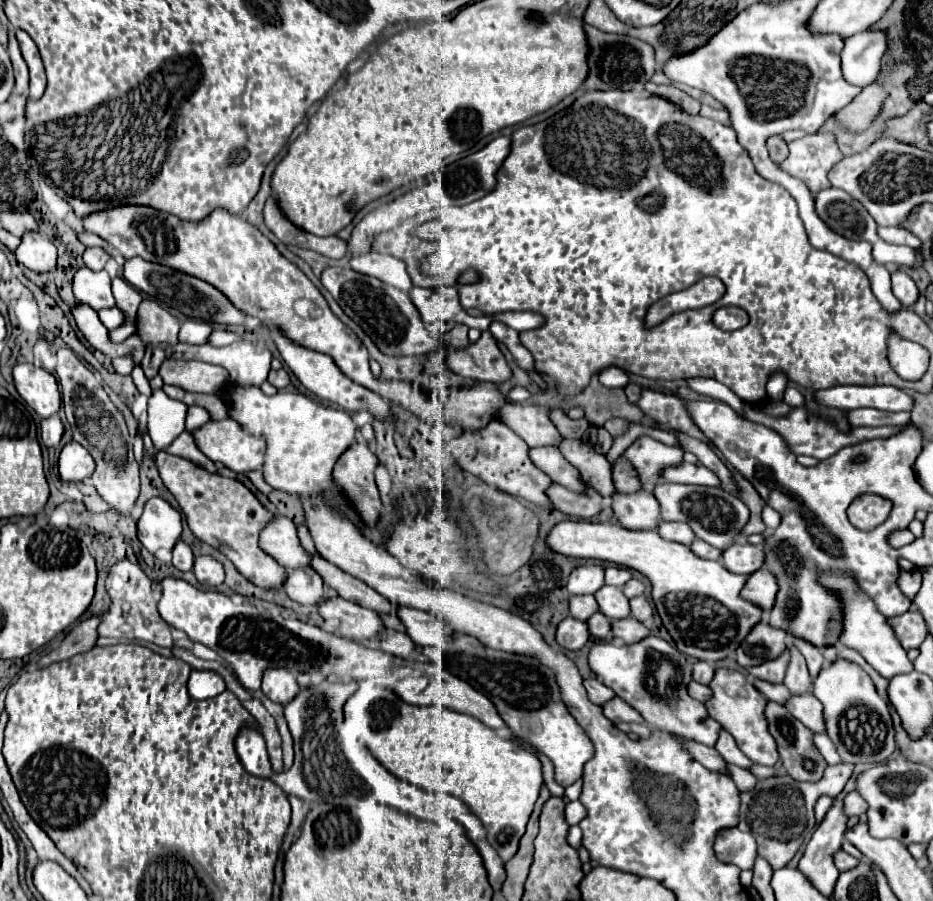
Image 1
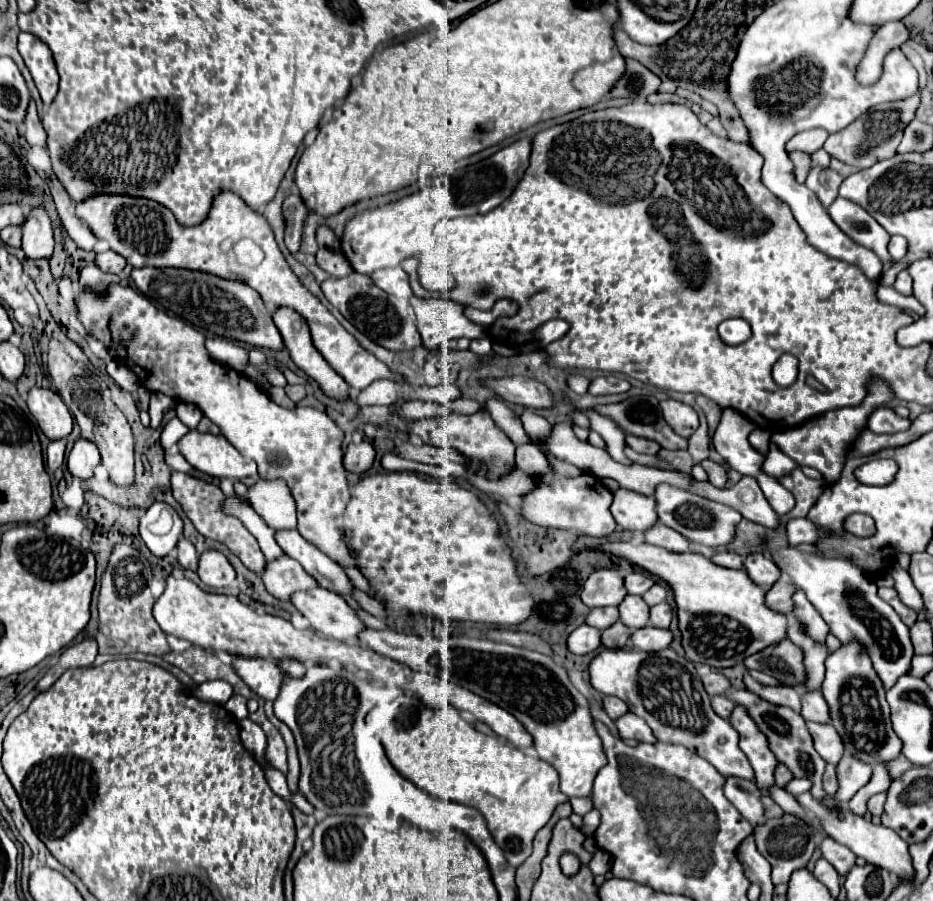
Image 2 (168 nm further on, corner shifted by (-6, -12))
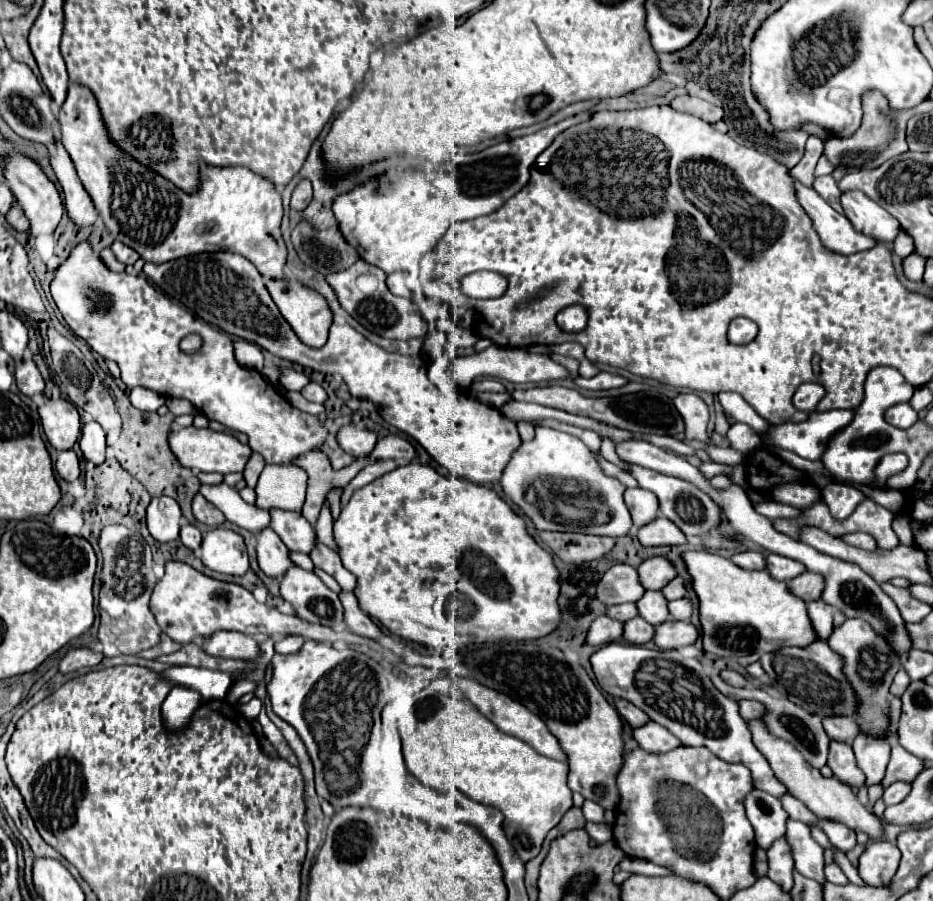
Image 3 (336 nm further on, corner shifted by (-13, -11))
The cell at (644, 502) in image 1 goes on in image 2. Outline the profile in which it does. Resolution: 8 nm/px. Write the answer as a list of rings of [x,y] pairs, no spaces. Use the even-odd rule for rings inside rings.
[[[619,488],[613,494],[611,514],[623,530],[649,530],[657,524],[657,502],[653,496],[643,496],[639,492]]]

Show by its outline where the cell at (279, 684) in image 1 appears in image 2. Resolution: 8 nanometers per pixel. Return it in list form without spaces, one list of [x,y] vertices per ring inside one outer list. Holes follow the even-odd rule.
[[[233,656],[233,666],[259,698],[275,700],[279,696],[285,680],[285,672],[279,664],[271,660],[247,660]]]

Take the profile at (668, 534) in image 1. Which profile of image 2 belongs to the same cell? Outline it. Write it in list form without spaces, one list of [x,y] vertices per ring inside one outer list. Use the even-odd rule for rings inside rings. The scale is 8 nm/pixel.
[[[655,524],[655,528],[649,528],[645,532],[645,540],[649,544],[665,548],[669,552],[689,552],[689,544],[691,544],[683,534],[675,532],[669,526],[663,526],[663,524]]]

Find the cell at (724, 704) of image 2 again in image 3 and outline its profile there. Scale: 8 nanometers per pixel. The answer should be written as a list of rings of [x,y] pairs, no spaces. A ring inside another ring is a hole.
[[[740,701],[740,715],[748,719],[760,719],[766,713],[766,707],[760,701]]]

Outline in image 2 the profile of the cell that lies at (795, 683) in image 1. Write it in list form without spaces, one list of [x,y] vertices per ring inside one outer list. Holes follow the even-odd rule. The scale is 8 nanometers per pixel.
[[[811,690],[811,692],[805,692],[801,696],[801,716],[805,720],[813,720],[813,722],[829,722],[829,708],[827,708],[827,702],[823,700],[821,692],[817,690]]]

